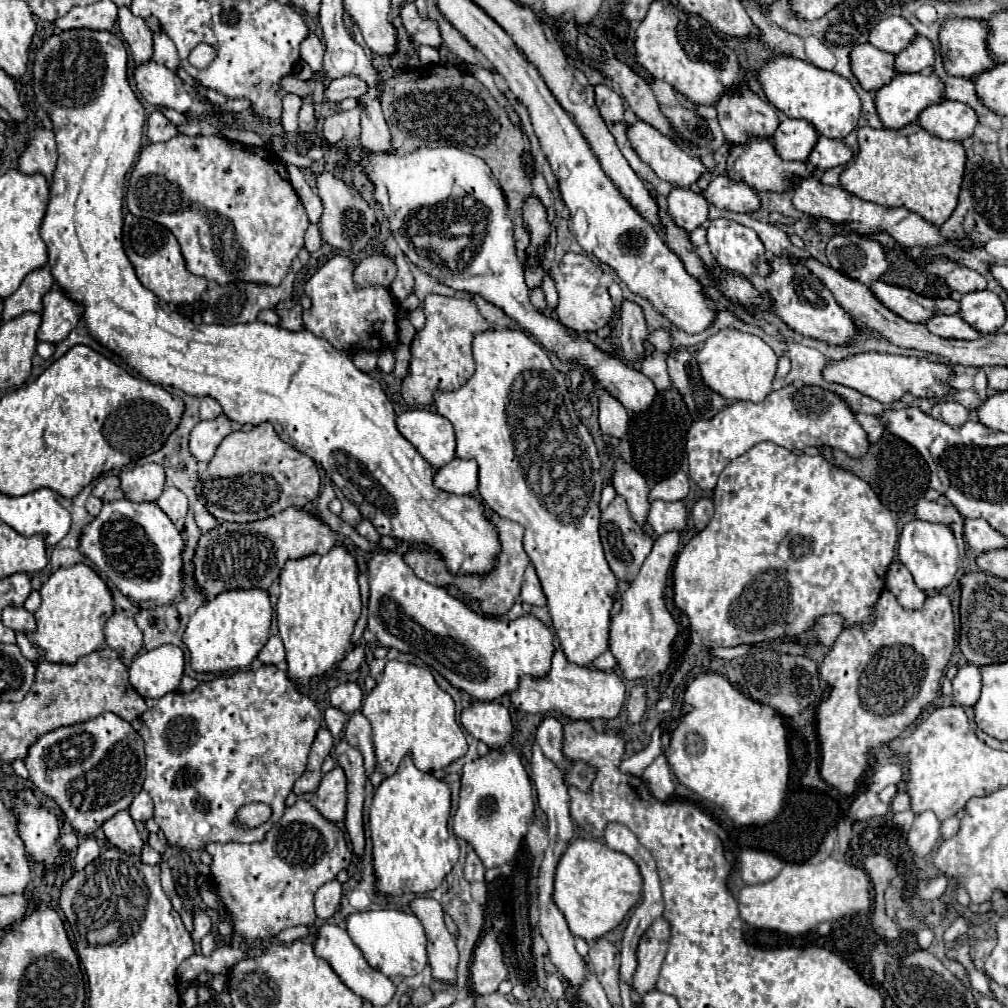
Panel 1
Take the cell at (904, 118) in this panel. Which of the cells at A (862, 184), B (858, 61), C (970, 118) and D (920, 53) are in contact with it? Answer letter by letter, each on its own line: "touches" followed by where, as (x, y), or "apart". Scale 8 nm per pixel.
A: touches (900, 126)
B: touches (886, 82)
C: touches (925, 108)
D: touches (913, 72)

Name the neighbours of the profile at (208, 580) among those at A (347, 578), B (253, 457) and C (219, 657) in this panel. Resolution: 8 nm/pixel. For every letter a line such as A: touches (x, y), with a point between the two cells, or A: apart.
A: touches (307, 555)
B: touches (263, 518)
C: touches (237, 589)

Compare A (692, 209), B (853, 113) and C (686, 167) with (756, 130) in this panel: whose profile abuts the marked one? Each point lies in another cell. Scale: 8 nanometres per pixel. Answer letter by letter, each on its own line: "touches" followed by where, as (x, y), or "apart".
A: apart
B: touches (774, 106)
C: apart

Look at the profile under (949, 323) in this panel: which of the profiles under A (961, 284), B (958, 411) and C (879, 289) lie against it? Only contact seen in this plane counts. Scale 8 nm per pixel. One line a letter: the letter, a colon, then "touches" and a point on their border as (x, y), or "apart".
A: apart
B: apart
C: touches (940, 314)

